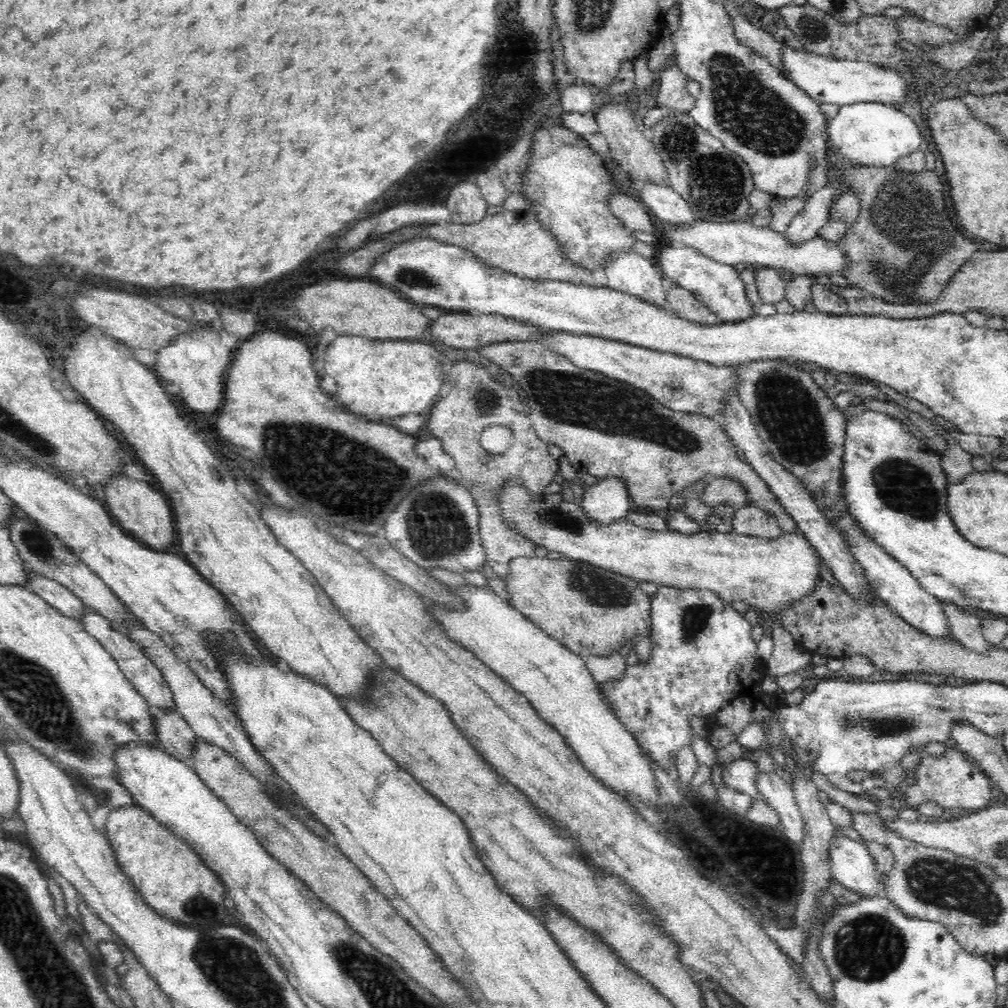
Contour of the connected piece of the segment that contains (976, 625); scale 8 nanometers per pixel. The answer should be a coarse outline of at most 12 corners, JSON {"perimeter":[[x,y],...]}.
{"perimeter":[[943,604],[952,638],[984,655],[994,647],[984,637],[980,618]]}

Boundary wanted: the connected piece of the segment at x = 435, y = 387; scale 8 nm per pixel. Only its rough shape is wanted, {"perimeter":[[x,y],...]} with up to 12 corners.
{"perimeter":[[342,335],[323,371],[348,412],[428,414],[445,379],[428,342]]}

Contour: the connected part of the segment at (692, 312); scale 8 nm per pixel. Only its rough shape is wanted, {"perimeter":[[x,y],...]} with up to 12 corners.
{"perimeter":[[690,289],[668,291],[667,307],[680,318],[710,326],[720,317]]}

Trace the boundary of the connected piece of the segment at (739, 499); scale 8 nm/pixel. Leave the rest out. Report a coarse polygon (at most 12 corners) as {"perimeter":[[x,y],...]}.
{"perimeter":[[706,480],[700,500],[710,507],[730,505],[737,511],[749,503],[738,481]]}

